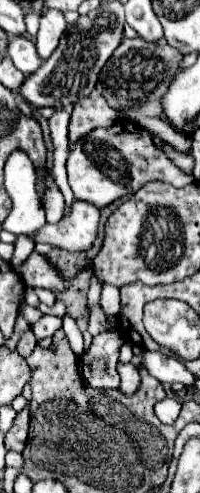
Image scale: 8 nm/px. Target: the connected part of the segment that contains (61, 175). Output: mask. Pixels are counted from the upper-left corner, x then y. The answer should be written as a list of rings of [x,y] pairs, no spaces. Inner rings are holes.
[[[54,110],[54,114],[50,116],[50,130],[52,130],[52,142],[54,142],[54,176],[56,176],[56,184],[60,188],[60,192],[64,194],[64,218],[72,208],[74,202],[74,194],[70,190],[70,184],[66,180],[66,158],[68,158],[68,122],[70,122],[70,114],[64,110]]]

